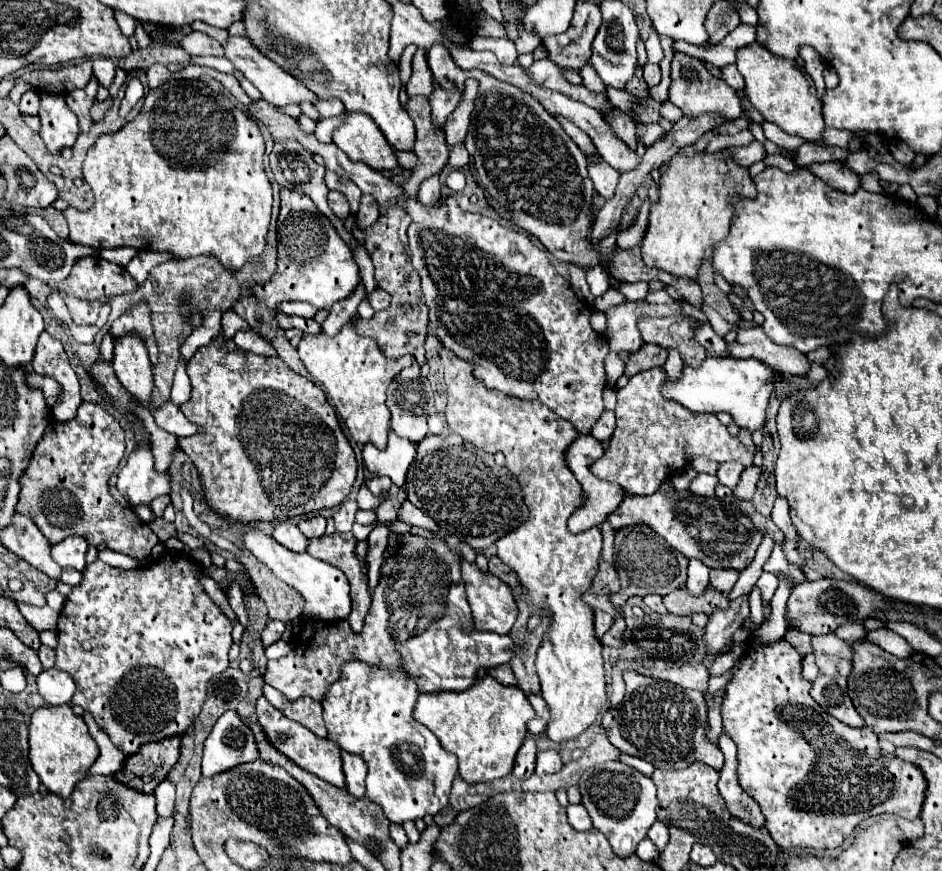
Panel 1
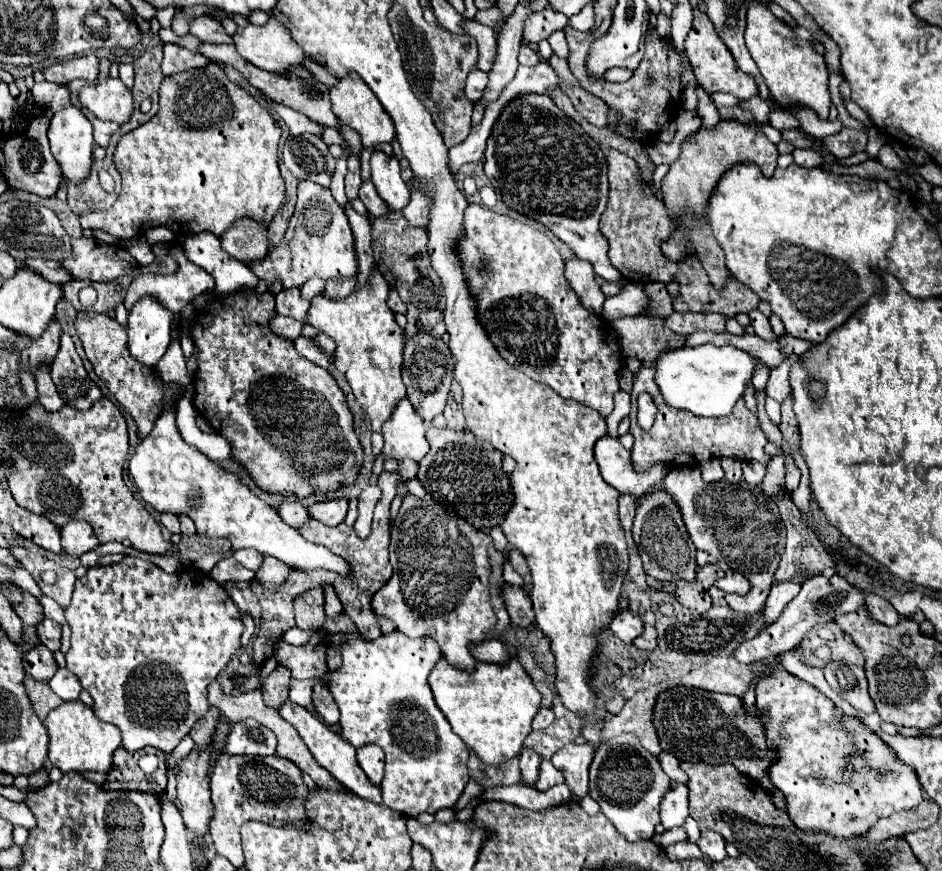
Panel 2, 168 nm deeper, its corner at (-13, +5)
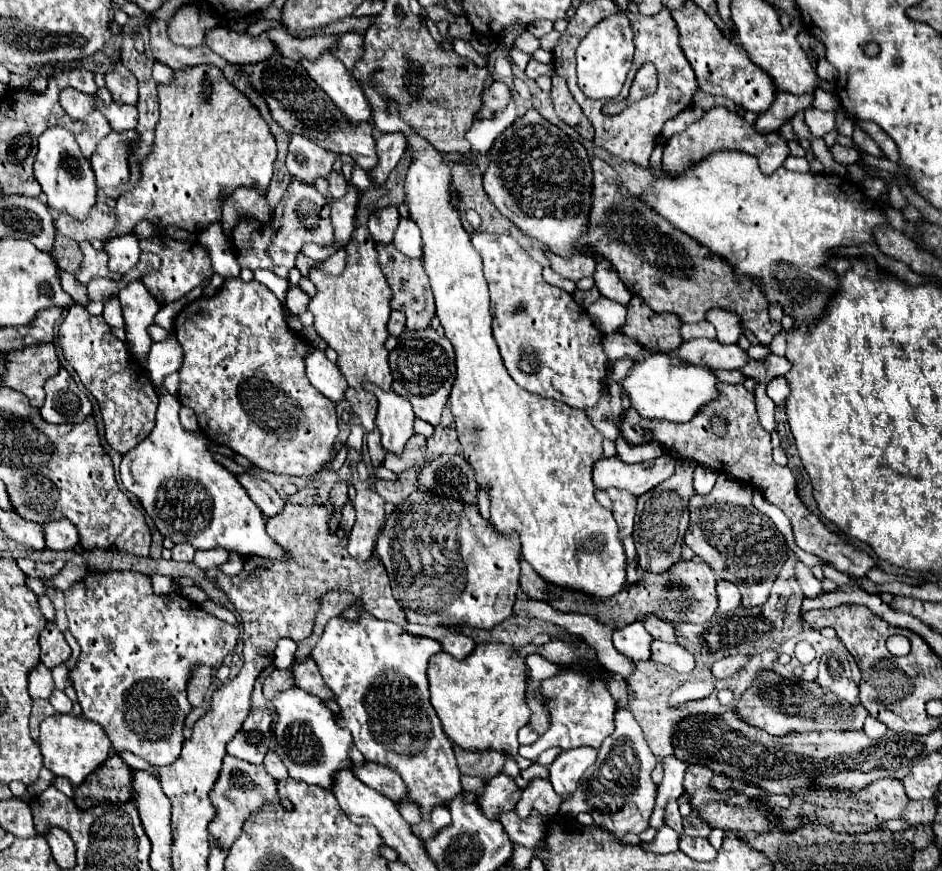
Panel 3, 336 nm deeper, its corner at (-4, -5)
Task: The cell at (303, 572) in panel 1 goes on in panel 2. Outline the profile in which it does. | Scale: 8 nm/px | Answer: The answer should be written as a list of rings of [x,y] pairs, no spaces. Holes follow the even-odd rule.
[[[184,388],[174,392],[174,400],[166,404],[158,416],[154,430],[138,444],[134,456],[130,458],[130,478],[140,488],[140,496],[158,512],[168,512],[174,516],[186,514],[196,524],[198,536],[206,538],[228,538],[232,548],[254,548],[264,556],[278,558],[290,568],[298,570],[332,570],[348,574],[350,566],[328,548],[304,540],[294,528],[290,528],[278,512],[262,502],[254,490],[240,482],[240,478],[220,464],[202,454],[196,446],[182,440],[176,426],[176,400],[182,398]]]

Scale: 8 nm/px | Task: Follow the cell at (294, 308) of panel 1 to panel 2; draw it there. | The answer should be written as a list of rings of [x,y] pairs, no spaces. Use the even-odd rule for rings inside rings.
[[[310,278],[308,282],[304,282],[304,286],[300,288],[300,292],[302,292],[302,296],[306,298],[306,300],[312,300],[316,294],[320,294],[324,290],[324,280],[320,280],[320,278]]]

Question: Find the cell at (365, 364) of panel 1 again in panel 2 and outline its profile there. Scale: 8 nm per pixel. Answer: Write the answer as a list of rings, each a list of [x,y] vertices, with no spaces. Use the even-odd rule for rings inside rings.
[[[374,266],[362,288],[352,290],[352,294],[342,300],[318,294],[312,298],[308,310],[308,324],[336,340],[336,368],[346,376],[364,414],[370,418],[374,432],[380,432],[396,402],[406,396],[406,386],[400,378],[404,330],[396,324],[394,312],[386,306],[388,294],[390,286]]]

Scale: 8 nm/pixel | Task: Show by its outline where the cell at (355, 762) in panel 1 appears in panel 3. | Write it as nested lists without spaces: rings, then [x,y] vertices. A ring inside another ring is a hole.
[[[365,762],[363,766],[353,766],[353,774],[367,784],[369,788],[385,794],[393,802],[399,802],[405,796],[405,784],[401,782],[401,776],[395,770],[389,770],[381,764]]]

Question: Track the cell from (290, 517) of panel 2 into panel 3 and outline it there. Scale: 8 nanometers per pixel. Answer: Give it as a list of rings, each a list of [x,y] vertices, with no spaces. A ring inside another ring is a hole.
[[[239,474],[239,482],[247,490],[251,500],[261,508],[261,512],[265,516],[271,518],[271,516],[277,516],[285,510],[285,500],[267,482],[253,480],[247,474]]]

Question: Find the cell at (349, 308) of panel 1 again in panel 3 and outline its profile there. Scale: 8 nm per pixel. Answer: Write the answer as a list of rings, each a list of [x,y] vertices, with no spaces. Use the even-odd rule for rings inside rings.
[[[291,136],[289,150],[287,150],[287,172],[291,178],[313,186],[317,178],[327,178],[331,166],[335,162],[335,154],[319,148],[317,144],[309,142],[309,138]]]

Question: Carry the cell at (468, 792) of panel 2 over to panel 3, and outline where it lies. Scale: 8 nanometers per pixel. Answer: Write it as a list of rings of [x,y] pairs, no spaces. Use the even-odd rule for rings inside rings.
[[[462,775],[461,776],[461,784],[464,792],[474,793],[476,797],[480,797],[484,790],[484,783],[480,778]]]

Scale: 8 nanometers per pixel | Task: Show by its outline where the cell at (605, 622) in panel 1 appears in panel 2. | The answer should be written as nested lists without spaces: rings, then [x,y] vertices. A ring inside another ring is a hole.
[[[622,612],[612,620],[610,628],[620,640],[624,640],[626,644],[632,644],[644,632],[644,622],[640,616],[632,612]]]

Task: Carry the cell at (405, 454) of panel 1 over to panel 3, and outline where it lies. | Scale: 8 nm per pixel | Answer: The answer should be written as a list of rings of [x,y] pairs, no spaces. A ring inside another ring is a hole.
[[[365,386],[369,392],[375,392],[379,400],[379,412],[377,412],[377,428],[381,432],[381,446],[387,454],[403,454],[403,448],[407,440],[415,434],[413,432],[413,406],[405,402],[395,392],[383,392],[377,386]]]

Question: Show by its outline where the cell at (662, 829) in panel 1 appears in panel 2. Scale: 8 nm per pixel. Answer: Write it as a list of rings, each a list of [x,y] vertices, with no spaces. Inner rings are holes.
[[[672,786],[660,804],[660,818],[664,828],[682,826],[688,816],[688,788]]]

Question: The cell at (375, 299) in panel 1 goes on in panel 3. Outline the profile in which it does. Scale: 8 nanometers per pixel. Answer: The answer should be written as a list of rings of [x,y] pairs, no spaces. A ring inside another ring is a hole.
[[[391,312],[391,318],[389,318],[389,332],[393,334],[393,336],[399,336],[401,332],[403,332],[403,328],[405,328],[405,316],[401,314],[401,312]]]

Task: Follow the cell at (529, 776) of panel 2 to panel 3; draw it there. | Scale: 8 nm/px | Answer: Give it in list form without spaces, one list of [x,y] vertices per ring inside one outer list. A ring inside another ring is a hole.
[[[499,774],[497,778],[493,778],[493,782],[487,782],[487,788],[477,802],[485,816],[495,818],[501,812],[513,810],[521,798],[521,792],[523,790],[515,784],[515,778]]]

